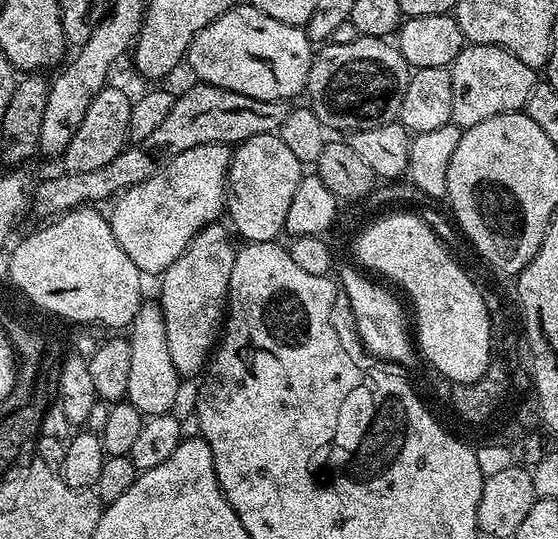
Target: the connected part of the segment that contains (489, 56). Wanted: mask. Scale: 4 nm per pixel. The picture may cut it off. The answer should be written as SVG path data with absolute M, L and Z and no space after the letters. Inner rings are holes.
M465 44L450 68L454 91L451 124L460 126L461 130L482 123L482 119L494 119L494 115L521 112L528 104L530 91L538 83L537 70L497 45Z

